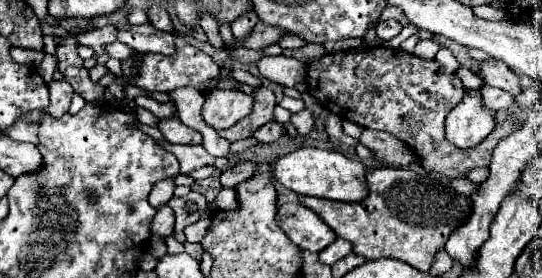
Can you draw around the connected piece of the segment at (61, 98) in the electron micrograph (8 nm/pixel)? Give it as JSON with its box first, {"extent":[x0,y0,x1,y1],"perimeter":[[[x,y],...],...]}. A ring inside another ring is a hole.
{"extent":[48,80,72,116],"perimeter":[[[52,80],[50,82],[50,108],[48,112],[54,116],[66,114],[70,108],[72,94],[72,86],[64,80]]]}

